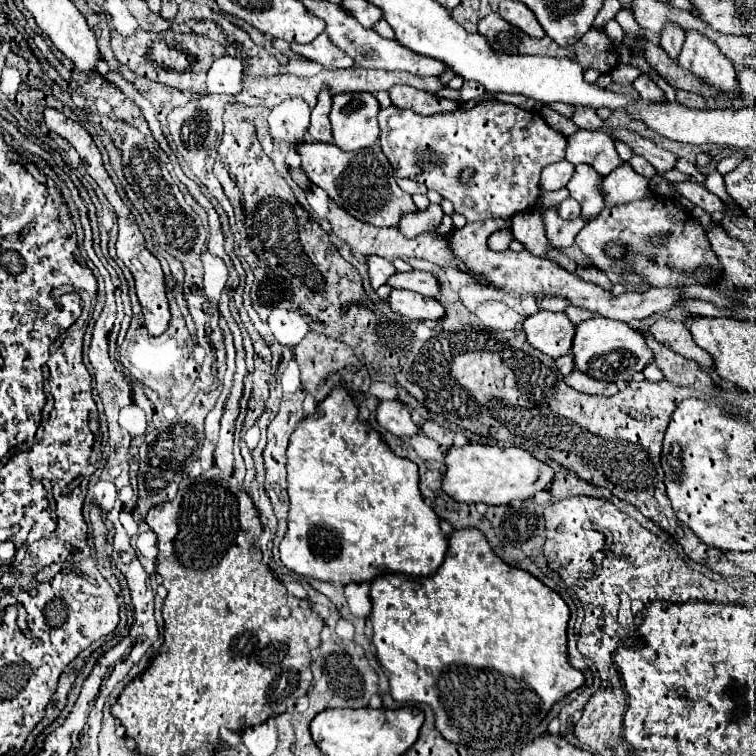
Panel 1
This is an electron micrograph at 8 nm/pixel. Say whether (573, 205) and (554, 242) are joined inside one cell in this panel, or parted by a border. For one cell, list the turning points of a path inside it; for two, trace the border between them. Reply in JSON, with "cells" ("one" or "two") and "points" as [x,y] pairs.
{"cells":"two","points":[[557,207],[558,215],[563,220],[574,220],[581,217]]}

